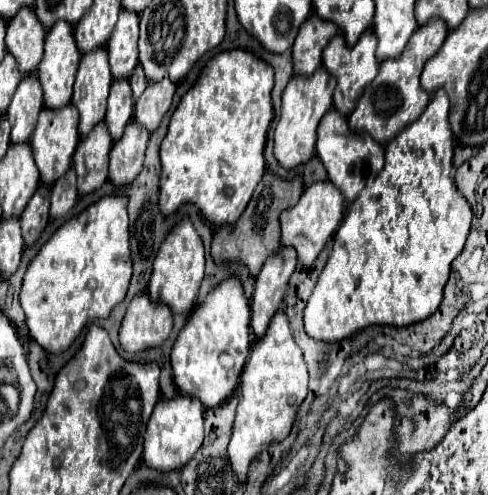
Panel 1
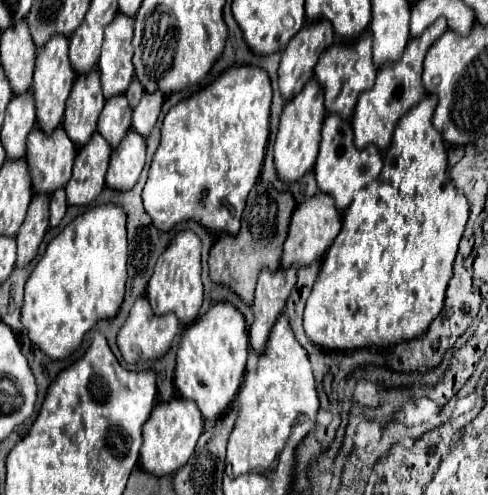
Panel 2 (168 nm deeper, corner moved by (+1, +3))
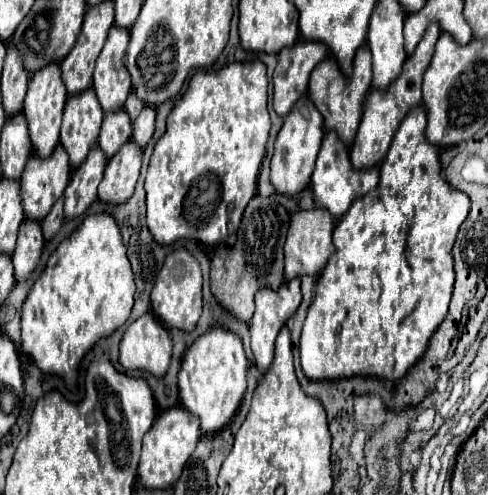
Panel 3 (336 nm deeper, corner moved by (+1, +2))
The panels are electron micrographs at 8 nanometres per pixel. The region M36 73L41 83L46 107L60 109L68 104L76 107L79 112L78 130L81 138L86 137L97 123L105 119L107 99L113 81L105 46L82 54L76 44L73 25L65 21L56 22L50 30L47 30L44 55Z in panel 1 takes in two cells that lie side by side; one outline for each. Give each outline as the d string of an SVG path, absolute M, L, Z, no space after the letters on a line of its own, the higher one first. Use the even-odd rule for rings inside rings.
M59 21L54 23L50 30L47 30L44 55L36 71L38 80L41 83L46 107L60 109L60 107L71 104L73 86L82 55L78 44L76 44L73 25L65 21Z
M97 47L80 58L73 86L71 104L79 112L81 138L105 119L107 99L113 77L108 62L107 48Z

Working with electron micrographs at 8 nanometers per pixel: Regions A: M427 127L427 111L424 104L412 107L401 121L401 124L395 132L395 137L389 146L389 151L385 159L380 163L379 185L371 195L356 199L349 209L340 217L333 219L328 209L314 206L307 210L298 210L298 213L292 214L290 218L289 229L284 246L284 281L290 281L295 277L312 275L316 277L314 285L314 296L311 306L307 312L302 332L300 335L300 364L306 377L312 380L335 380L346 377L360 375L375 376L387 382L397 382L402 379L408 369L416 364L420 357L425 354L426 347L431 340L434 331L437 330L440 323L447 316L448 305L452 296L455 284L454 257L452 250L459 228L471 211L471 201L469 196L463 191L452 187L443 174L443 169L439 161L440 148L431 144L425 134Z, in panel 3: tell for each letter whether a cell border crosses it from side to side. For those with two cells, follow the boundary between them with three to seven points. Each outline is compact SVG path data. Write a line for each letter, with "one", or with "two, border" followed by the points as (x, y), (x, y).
A: two, border (336, 220), (331, 236), (331, 244), (334, 251), (317, 275), (317, 278)

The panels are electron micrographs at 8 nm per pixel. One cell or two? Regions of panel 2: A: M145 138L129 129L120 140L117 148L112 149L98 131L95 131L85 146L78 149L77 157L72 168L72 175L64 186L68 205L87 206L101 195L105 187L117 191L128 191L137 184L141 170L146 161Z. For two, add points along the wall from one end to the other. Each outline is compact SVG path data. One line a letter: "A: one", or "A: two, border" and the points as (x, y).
A: two, border (112, 149), (104, 176), (106, 186)

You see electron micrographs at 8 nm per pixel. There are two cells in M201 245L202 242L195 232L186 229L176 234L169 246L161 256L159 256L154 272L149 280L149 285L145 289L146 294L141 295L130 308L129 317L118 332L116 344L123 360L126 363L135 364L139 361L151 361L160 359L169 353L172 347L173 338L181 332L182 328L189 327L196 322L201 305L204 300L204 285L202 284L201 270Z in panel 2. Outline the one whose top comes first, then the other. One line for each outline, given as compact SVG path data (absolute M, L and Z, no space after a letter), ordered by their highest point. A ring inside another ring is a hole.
M186 229L176 234L159 256L149 285L145 289L146 300L156 316L174 313L183 329L196 322L201 305L206 299L202 284L201 245L200 237L191 230Z
M144 294L134 302L128 316L116 337L116 344L126 363L135 364L139 361L154 361L164 357L169 353L169 348L172 347L173 338L182 330L174 313L157 317Z

